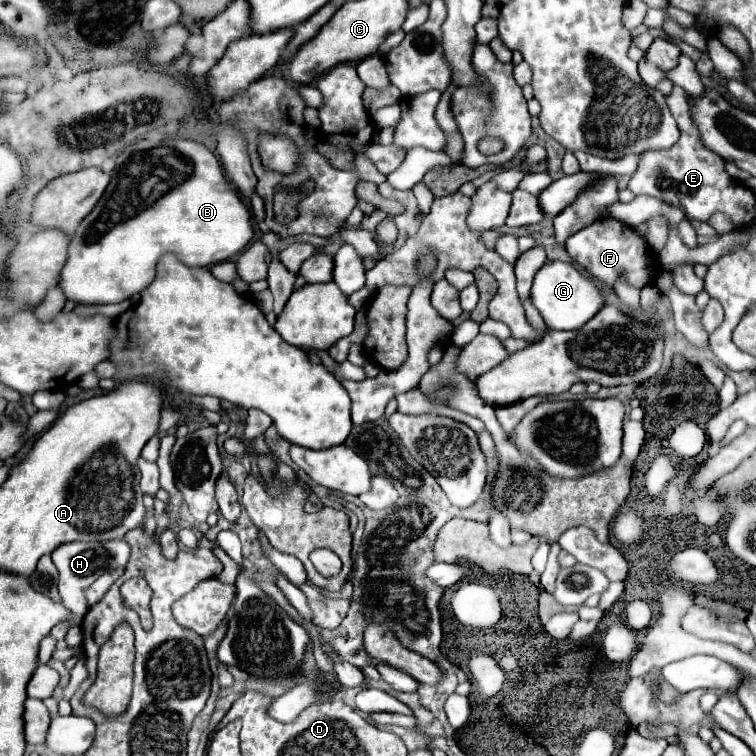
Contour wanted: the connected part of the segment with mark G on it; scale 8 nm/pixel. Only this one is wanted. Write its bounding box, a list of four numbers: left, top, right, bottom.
[531,261,603,331]

